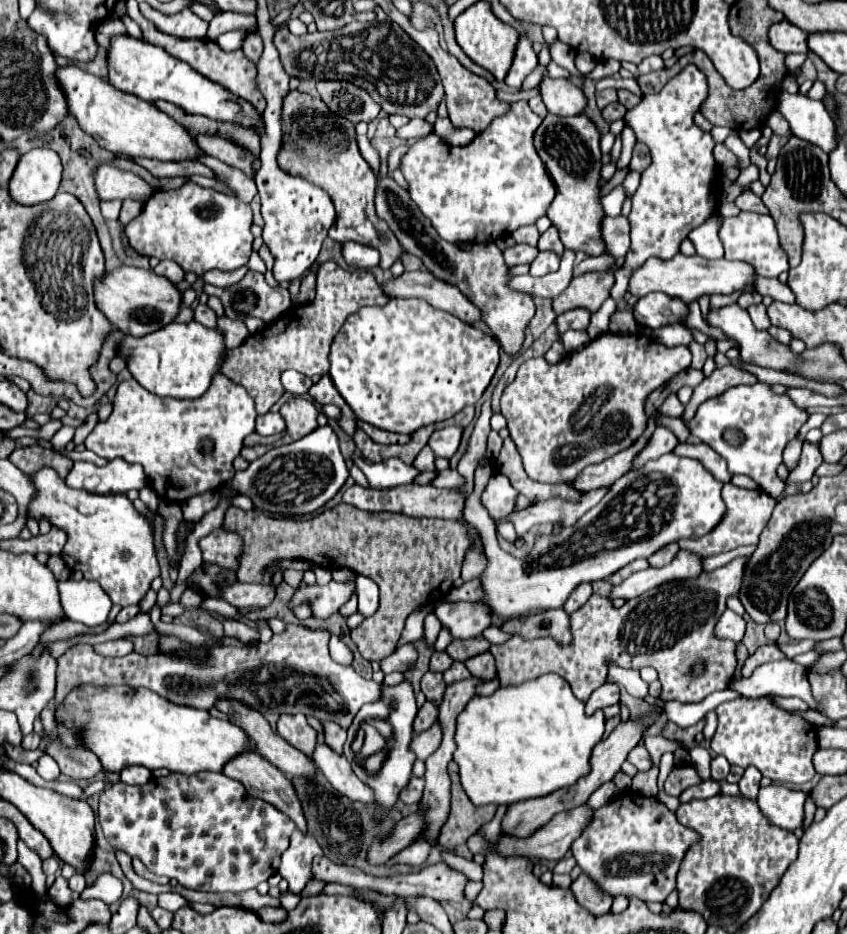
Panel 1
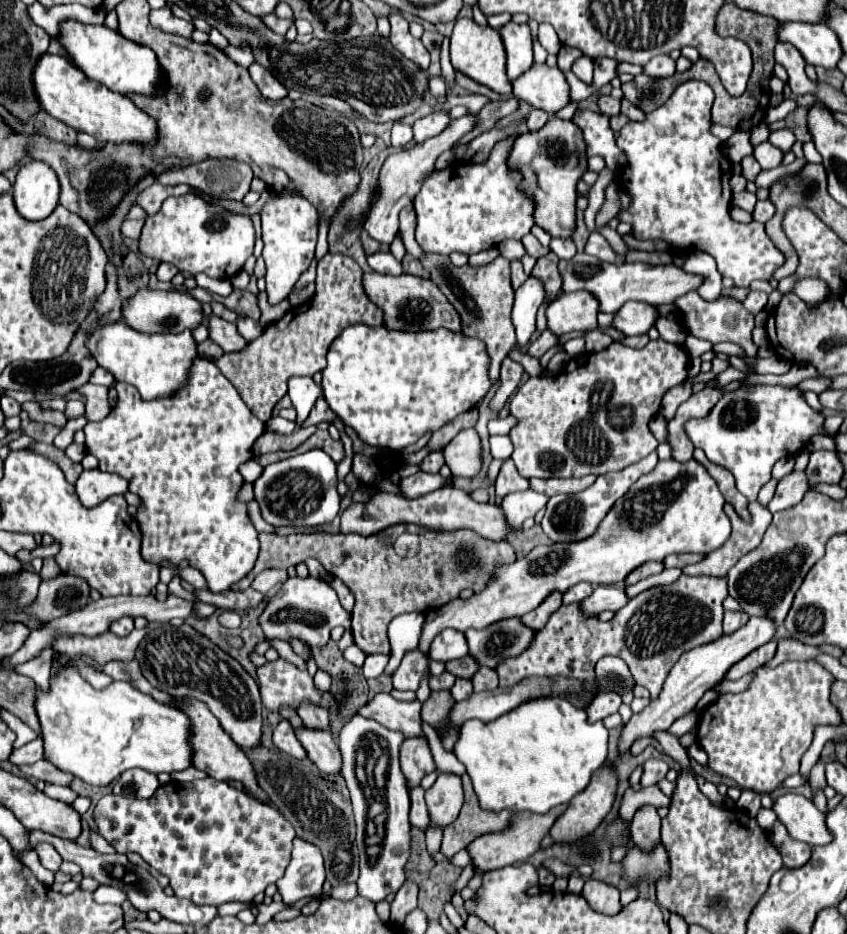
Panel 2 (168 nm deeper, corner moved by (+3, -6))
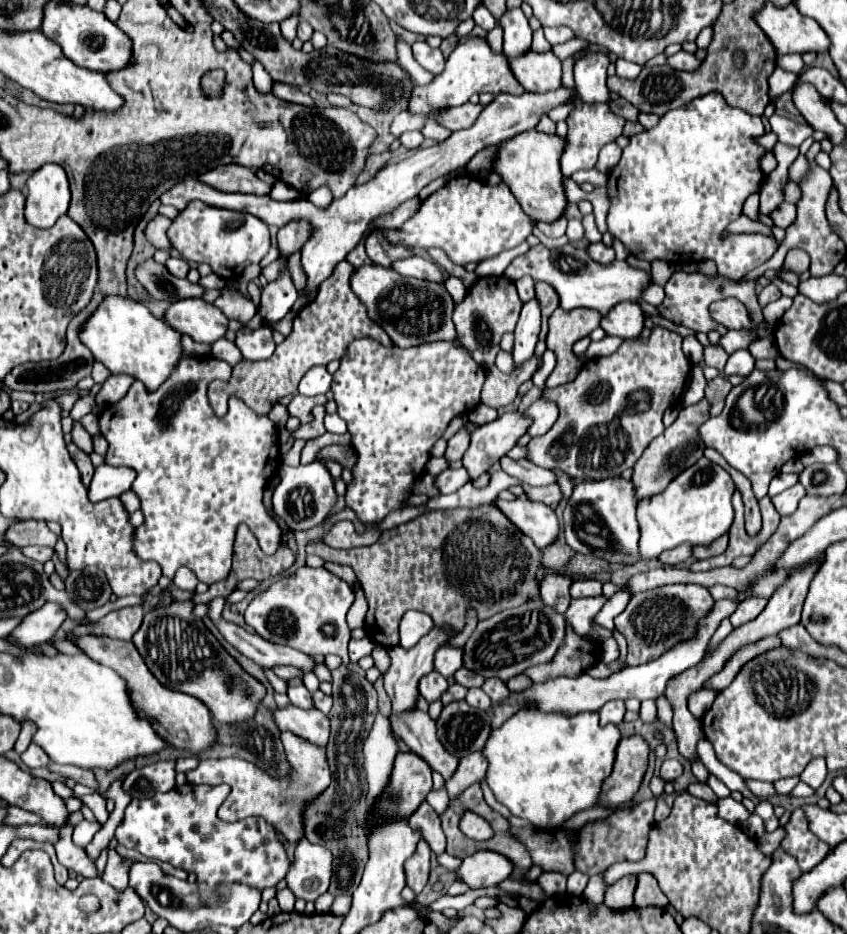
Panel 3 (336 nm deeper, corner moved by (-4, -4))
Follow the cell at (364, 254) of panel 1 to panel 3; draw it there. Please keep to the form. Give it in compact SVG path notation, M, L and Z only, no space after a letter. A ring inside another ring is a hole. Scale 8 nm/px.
M407 257L407 259L395 259L391 263L391 269L401 273L403 277L415 277L415 279L427 279L427 281L445 281L445 275L441 269L431 261L423 257Z

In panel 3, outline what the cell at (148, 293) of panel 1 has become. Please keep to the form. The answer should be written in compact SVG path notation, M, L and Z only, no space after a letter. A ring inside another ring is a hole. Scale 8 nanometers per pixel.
M179 299L165 311L165 321L199 343L213 343L227 331L227 317L203 299Z

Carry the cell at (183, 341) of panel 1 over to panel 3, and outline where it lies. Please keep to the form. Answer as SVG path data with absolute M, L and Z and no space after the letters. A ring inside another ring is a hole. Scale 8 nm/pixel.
M105 297L79 337L83 345L91 349L95 361L103 363L111 373L131 375L141 381L147 391L159 389L183 357L181 333L169 327L163 319L153 317L145 305L129 297Z

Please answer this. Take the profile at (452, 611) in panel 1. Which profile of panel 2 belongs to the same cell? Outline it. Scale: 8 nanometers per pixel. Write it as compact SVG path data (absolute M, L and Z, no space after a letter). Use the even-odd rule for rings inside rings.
M442 631L430 645L430 653L428 657L434 659L434 661L452 661L452 659L460 659L468 655L468 645L466 645L466 639L462 633L458 631Z

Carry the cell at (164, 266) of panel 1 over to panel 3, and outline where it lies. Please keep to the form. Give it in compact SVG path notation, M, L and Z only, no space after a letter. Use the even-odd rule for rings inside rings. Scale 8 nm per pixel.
M169 257L167 263L165 263L167 271L175 277L187 277L187 271L189 271L189 265L185 259L179 259L179 257Z

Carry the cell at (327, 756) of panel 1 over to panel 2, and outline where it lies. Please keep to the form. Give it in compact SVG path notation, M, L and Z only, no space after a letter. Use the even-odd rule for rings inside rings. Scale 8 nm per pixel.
M306 725L294 729L298 741L302 743L302 747L308 753L308 759L312 759L320 771L324 773L336 773L340 771L342 765L342 757L338 751L338 745L332 739L330 731L322 731L322 729L310 729Z

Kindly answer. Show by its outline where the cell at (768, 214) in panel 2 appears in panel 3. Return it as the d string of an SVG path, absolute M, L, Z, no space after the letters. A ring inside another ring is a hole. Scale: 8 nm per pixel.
M781 203L775 211L771 211L769 215L773 219L773 223L781 229L787 229L787 225L791 225L791 221L795 221L795 205L791 203Z

